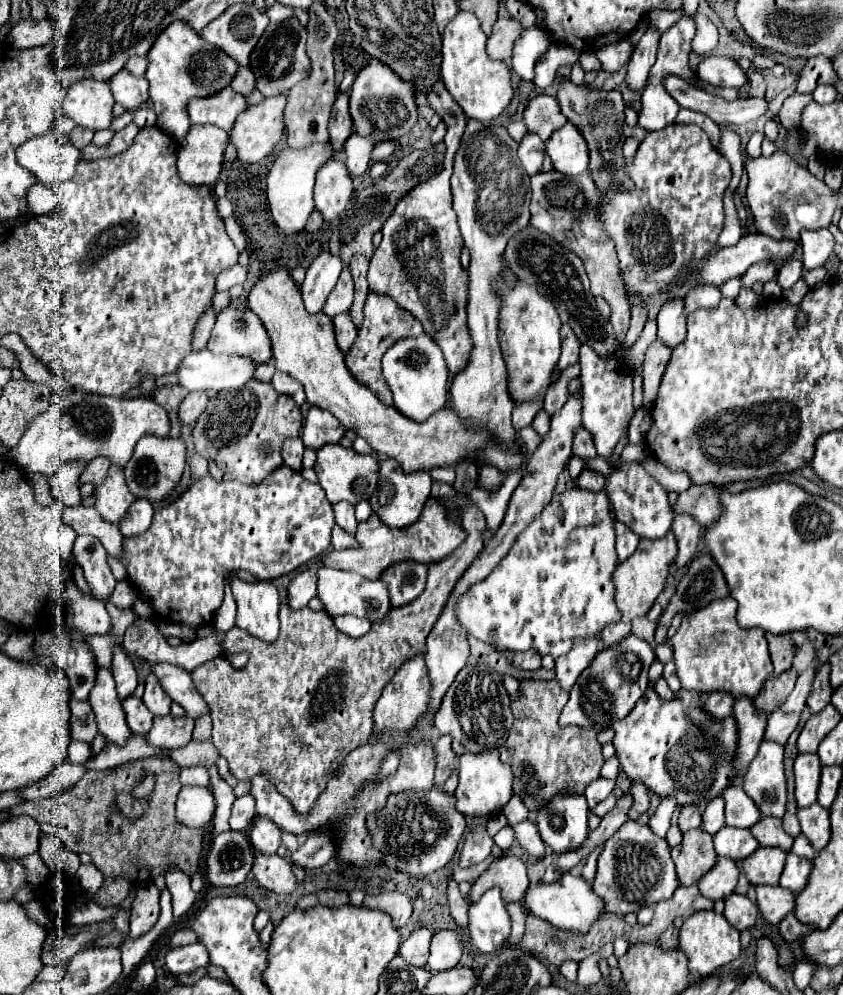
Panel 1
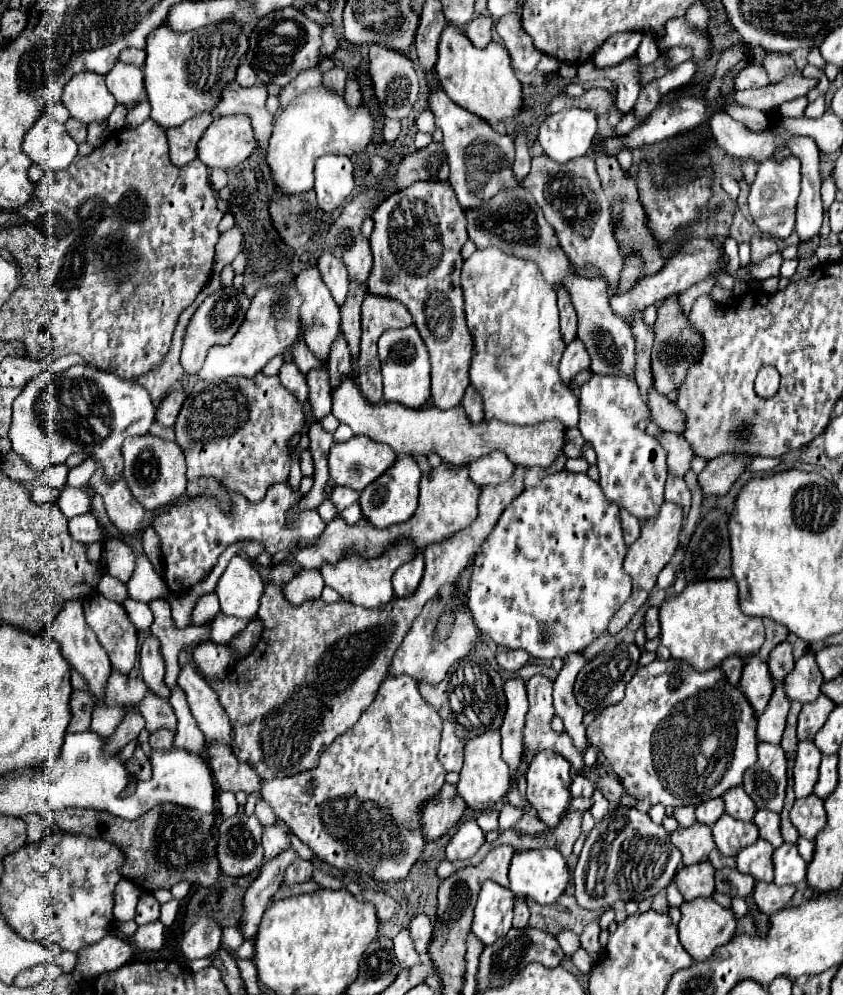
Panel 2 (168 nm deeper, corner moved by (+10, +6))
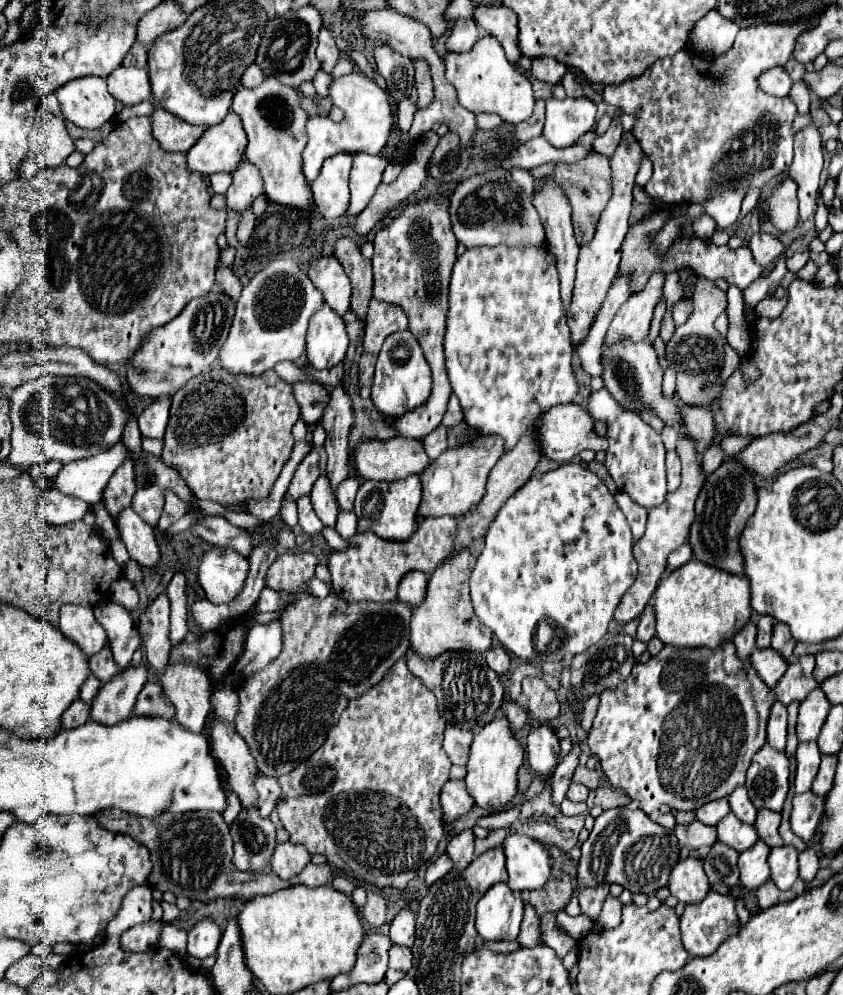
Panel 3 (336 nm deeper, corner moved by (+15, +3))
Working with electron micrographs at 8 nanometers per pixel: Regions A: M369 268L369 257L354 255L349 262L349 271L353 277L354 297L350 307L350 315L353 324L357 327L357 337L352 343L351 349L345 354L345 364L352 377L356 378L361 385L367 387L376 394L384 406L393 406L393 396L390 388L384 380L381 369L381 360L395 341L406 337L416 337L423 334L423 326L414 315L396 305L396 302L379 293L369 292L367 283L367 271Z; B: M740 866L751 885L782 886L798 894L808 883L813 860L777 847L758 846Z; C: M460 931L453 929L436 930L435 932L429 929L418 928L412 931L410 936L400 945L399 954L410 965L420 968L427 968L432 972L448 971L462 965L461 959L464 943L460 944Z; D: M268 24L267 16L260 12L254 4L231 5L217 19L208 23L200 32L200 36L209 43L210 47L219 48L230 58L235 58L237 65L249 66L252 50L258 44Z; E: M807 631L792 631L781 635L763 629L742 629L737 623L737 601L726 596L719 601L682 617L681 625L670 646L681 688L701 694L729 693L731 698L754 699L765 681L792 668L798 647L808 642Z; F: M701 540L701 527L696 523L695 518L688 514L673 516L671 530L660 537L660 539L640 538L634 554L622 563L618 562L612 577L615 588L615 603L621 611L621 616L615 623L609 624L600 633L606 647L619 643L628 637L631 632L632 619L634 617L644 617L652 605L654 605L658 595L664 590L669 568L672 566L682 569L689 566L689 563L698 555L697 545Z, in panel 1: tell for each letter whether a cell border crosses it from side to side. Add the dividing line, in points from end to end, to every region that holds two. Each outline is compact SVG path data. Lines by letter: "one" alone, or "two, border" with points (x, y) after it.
A: two, border (368, 291), (362, 308), (362, 320), (358, 328)
B: two, border (787, 852), (778, 879), (779, 885)
C: two, border (433, 932), (429, 945), (427, 967)
D: one
E: two, border (765, 632), (764, 635), (773, 675)
F: two, border (671, 530), (677, 546), (674, 565)

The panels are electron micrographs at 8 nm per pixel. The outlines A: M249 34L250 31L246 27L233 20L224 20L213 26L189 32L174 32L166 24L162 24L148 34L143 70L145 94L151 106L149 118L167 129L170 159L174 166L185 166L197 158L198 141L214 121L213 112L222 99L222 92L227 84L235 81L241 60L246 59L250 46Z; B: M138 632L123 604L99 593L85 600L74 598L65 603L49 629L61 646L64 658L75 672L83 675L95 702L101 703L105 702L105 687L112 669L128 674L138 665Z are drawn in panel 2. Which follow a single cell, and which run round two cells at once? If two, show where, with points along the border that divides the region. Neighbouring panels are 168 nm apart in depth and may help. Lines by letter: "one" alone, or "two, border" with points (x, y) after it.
A: two, border (212, 114), (207, 111), (199, 112), (178, 126), (171, 126), (167, 130)
B: two, border (83, 600), (82, 607), (85, 621), (94, 632), (95, 637), (113, 667)

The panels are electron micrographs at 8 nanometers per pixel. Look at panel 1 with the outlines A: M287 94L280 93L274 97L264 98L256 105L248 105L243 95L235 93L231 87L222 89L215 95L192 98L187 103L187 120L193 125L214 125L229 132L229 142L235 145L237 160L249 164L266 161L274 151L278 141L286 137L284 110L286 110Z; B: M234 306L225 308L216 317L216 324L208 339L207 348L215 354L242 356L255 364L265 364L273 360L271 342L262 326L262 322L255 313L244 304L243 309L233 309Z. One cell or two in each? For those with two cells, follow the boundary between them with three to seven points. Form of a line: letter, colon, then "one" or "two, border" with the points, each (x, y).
A: two, border (249, 106), (237, 115), (229, 132)
B: one

